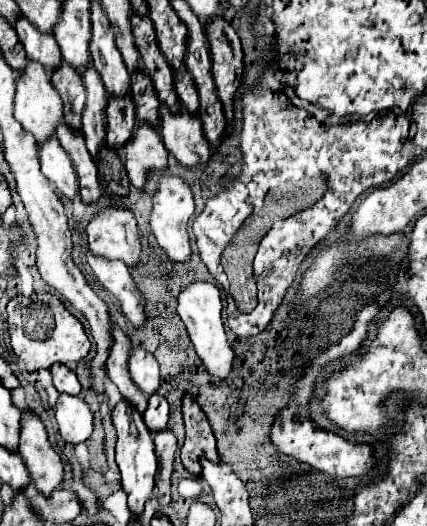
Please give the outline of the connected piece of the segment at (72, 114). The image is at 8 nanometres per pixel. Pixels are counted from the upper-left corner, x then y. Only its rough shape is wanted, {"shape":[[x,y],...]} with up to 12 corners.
{"shape":[[62,61],[52,85],[64,101],[64,121],[80,129],[84,83]]}

